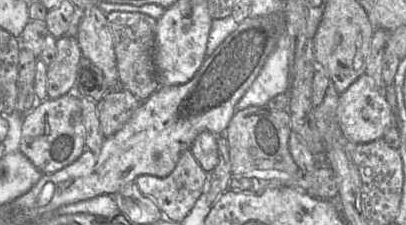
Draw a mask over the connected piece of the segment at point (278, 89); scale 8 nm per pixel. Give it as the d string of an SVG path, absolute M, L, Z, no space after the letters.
M285 32L280 36L273 52L268 56L259 74L235 105L235 112L250 106L265 106L274 96L289 92L289 39Z

